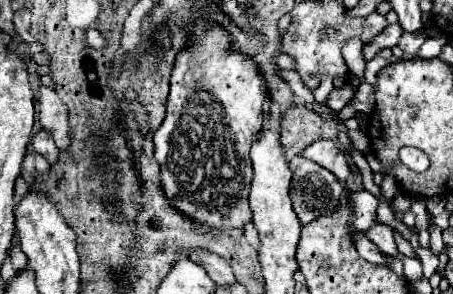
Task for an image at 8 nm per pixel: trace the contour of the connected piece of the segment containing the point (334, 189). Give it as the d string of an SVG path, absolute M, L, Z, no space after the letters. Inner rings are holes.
M302 153L290 161L290 169L294 173L290 197L300 223L308 225L320 215L328 215L344 193L344 185L336 179L336 175L306 159Z

